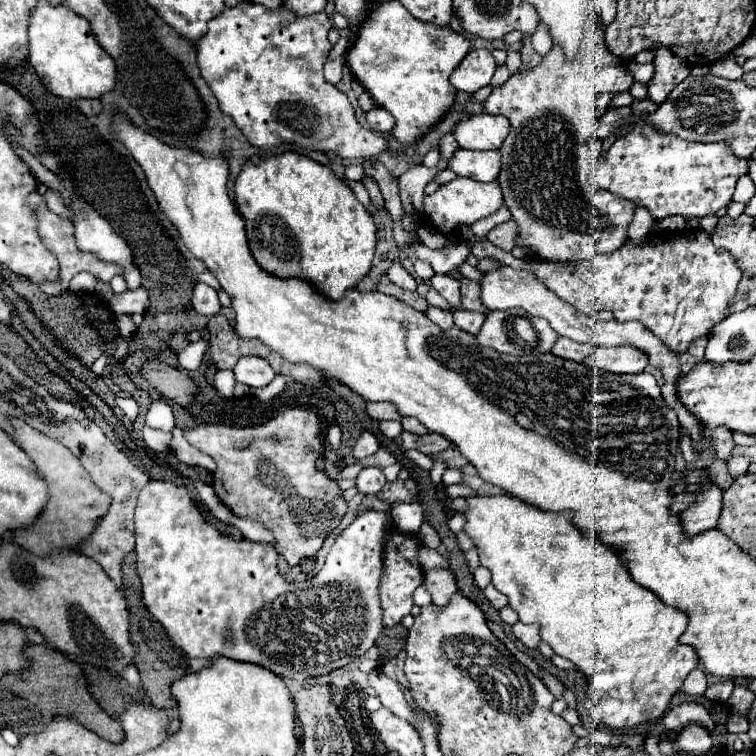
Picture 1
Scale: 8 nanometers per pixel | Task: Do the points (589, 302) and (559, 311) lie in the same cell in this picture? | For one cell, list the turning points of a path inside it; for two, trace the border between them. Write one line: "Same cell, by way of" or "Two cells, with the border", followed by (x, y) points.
Two cells, with the border (530, 271), (561, 300), (568, 302), (583, 314), (594, 317)

